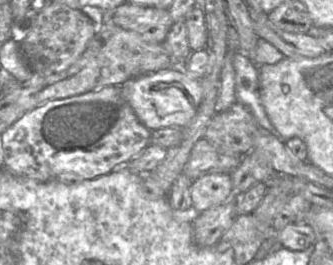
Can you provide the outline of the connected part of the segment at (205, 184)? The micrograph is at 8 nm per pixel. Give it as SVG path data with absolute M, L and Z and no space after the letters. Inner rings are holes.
M209 174L193 181L191 199L194 213L204 212L233 198L232 180L229 174Z

